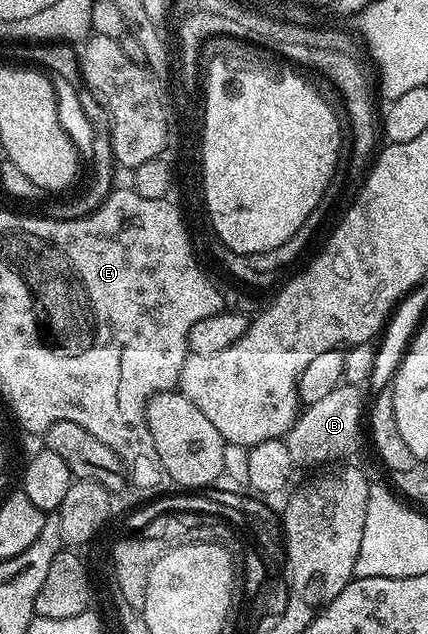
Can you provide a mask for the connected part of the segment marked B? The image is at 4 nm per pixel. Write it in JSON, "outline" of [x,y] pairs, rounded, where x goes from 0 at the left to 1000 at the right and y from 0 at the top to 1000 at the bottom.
{"outline":[[[804,604],[701,650],[666,691],[682,732],[755,733],[815,721],[836,708],[853,655],[843,618],[841,609]]]}

